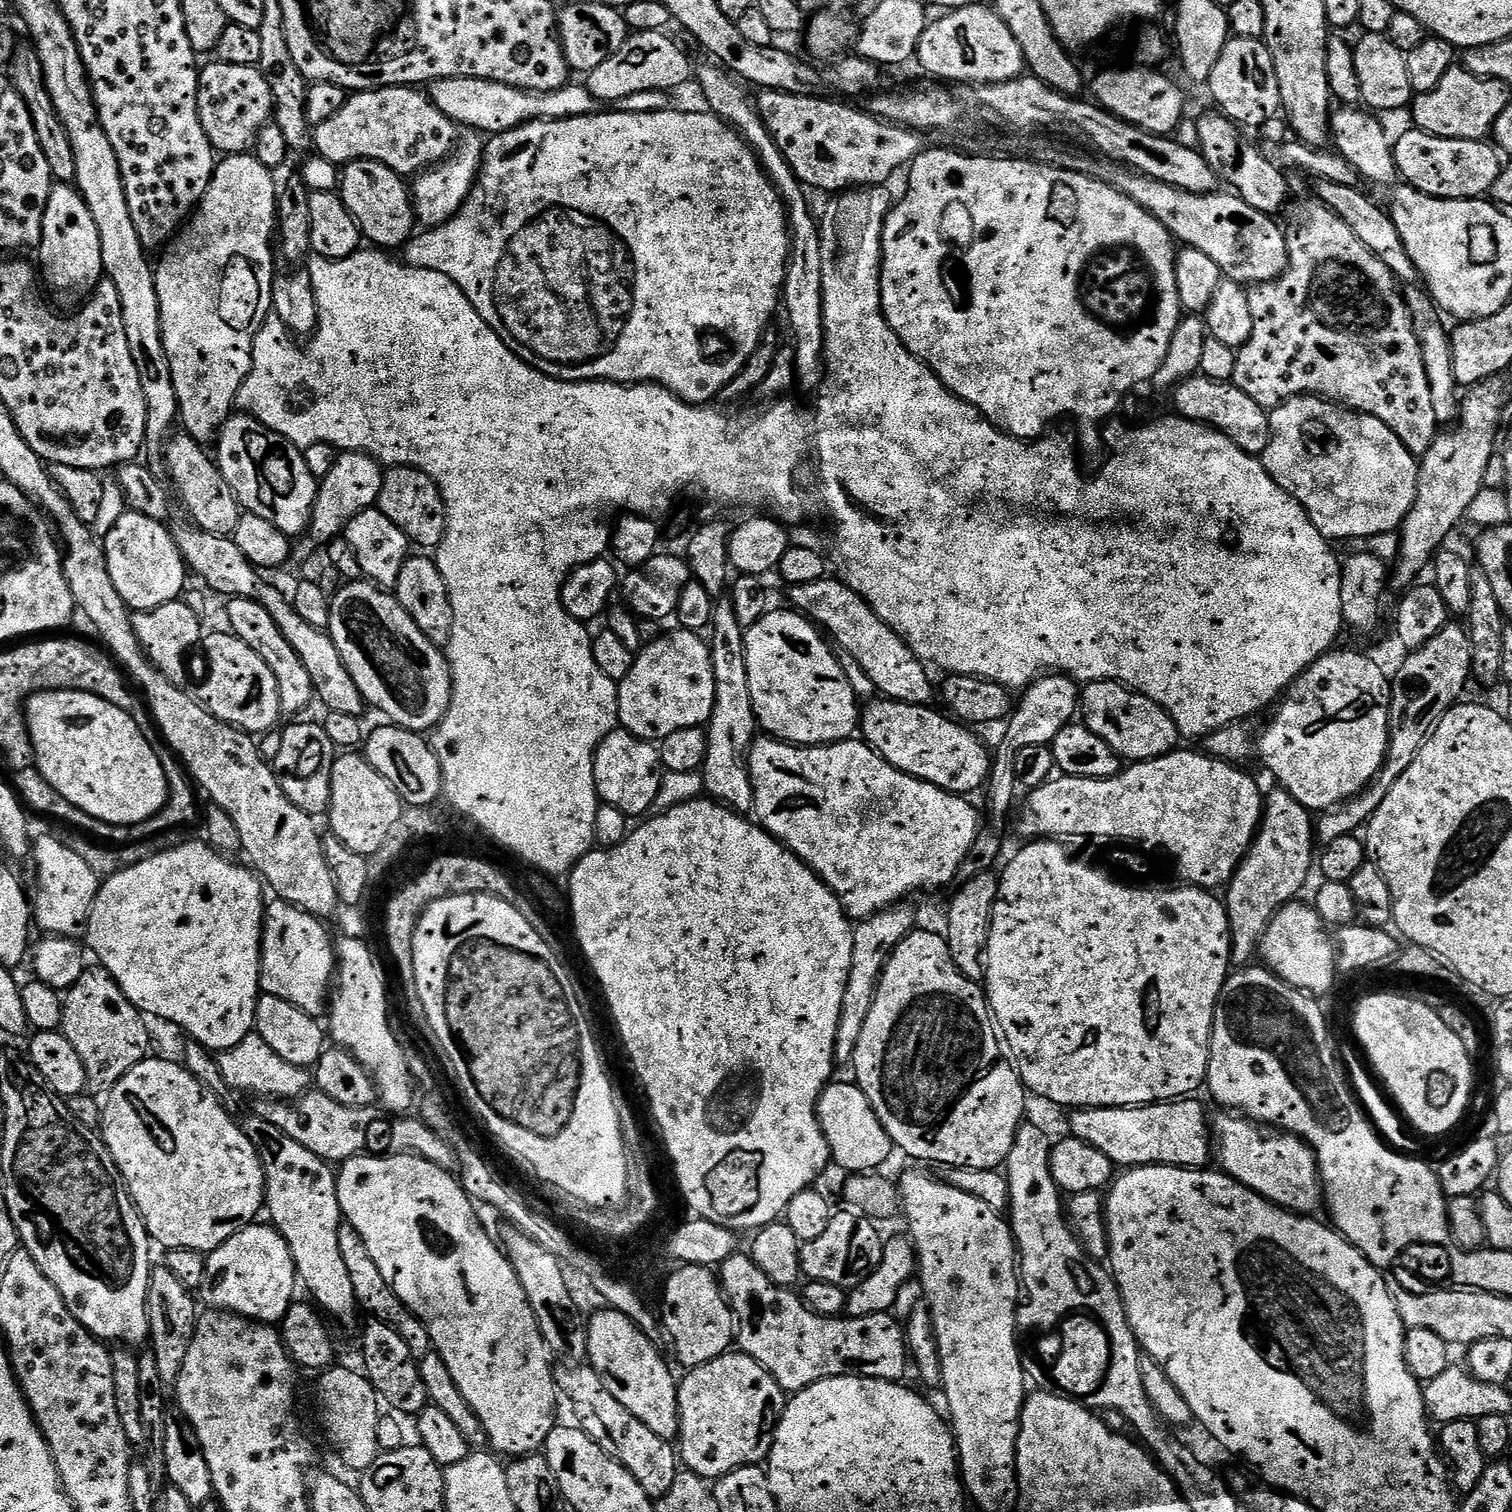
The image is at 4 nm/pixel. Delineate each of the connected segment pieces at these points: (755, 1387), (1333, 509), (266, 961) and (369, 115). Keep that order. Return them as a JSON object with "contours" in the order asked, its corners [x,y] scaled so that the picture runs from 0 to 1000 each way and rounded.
{"contours":[[[[482,893],[452,909],[447,919],[450,933],[448,963],[452,970],[473,980],[489,971],[505,969],[520,928],[519,918],[515,917],[509,906],[493,894]]],[[[854,262],[846,270],[841,271],[840,287],[841,289],[835,302],[836,310],[840,313],[840,316],[843,316],[843,319],[845,319],[845,321],[848,321],[848,324],[851,324],[851,327],[855,328],[864,337],[865,342],[869,345],[869,348],[872,348],[872,351],[880,358],[884,358],[884,357],[894,358],[915,352],[923,352],[933,340],[938,327],[939,308],[937,302],[935,302],[933,298],[930,298],[930,295],[926,292],[925,287],[922,287],[922,284],[919,284],[919,282],[917,282],[917,279],[914,279],[903,272],[896,272],[894,270],[882,267],[880,265],[876,265],[872,262]]],[[[181,595],[177,599],[175,619],[172,622],[172,655],[175,659],[189,660],[200,669],[214,673],[218,654],[224,643],[222,625],[214,614],[215,609],[195,598]]],[[[272,57],[264,58],[245,58],[243,61],[234,61],[228,65],[228,69],[218,78],[206,85],[206,97],[208,103],[216,104],[223,110],[233,108],[235,106],[249,106],[258,112],[268,118],[274,117],[276,115],[294,108],[303,95],[303,83],[292,73],[286,70],[285,65],[280,63],[280,60]]]]}

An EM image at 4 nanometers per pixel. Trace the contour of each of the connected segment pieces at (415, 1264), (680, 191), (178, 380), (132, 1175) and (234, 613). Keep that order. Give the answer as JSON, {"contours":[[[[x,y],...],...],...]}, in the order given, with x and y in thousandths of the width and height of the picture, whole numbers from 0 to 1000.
{"contours":[[[[269,763],[243,764],[232,765],[231,767],[224,771],[222,786],[224,787],[224,795],[227,806],[233,810],[234,813],[237,813],[237,816],[239,816],[239,821],[242,821],[242,827],[245,827],[245,832],[247,832],[250,840],[253,840],[253,845],[255,845],[255,848],[261,853],[261,856],[263,856],[263,858],[266,858],[269,864],[282,877],[282,880],[286,886],[287,894],[291,896],[292,901],[295,901],[295,904],[297,905],[300,914],[303,914],[303,919],[306,919],[306,925],[308,925],[308,927],[311,927],[313,935],[319,940],[325,957],[331,964],[336,963],[335,964],[343,964],[356,961],[360,957],[362,951],[366,944],[365,938],[368,937],[368,918],[369,921],[369,915],[368,913],[368,915],[365,913],[364,901],[366,901],[366,900],[364,899],[362,892],[360,890],[357,878],[353,872],[353,866],[348,858],[348,853],[345,853],[345,848],[343,845],[340,837],[332,827],[331,823],[329,821],[327,823],[323,818],[322,813],[317,810],[317,807],[315,805],[315,797],[307,788],[306,783],[300,776],[287,771],[287,769],[284,769],[278,765],[271,765]]],[[[395,73],[390,77],[375,77],[374,79],[351,79],[349,82],[343,82],[341,85],[338,85],[334,87],[326,89],[321,95],[320,104],[317,109],[317,116],[315,118],[315,121],[312,122],[312,127],[308,131],[308,134],[303,139],[303,142],[298,144],[294,148],[289,148],[285,152],[280,152],[280,154],[273,155],[272,158],[267,162],[266,165],[267,171],[273,177],[281,177],[295,181],[298,187],[304,189],[308,197],[319,208],[319,210],[332,224],[332,226],[342,237],[348,239],[353,245],[361,247],[367,251],[404,251],[406,254],[437,254],[440,258],[445,259],[449,265],[458,269],[468,269],[472,267],[473,262],[476,263],[478,260],[483,251],[487,249],[493,242],[493,237],[499,234],[500,229],[503,228],[503,224],[505,220],[509,219],[511,208],[515,206],[517,201],[517,191],[519,189],[519,182],[521,178],[521,167],[524,164],[524,154],[521,153],[521,138],[519,138],[518,132],[516,132],[515,127],[513,126],[511,120],[509,119],[505,111],[503,110],[503,105],[500,104],[495,93],[483,85],[481,81],[475,77],[472,77],[470,73],[466,74],[405,74]]],[[[159,102],[157,103],[149,103],[144,108],[143,113],[140,114],[140,120],[133,131],[131,137],[128,140],[126,145],[120,150],[118,155],[108,165],[108,170],[106,175],[103,175],[103,191],[104,192],[104,202],[106,203],[106,212],[107,213],[107,226],[110,230],[110,237],[112,238],[112,247],[115,249],[115,258],[119,269],[118,280],[122,280],[121,285],[128,288],[132,294],[140,294],[145,289],[146,282],[154,274],[155,268],[157,267],[160,253],[165,247],[167,241],[167,229],[171,218],[175,215],[180,206],[180,168],[181,171],[181,154],[183,153],[183,129],[184,122],[180,120],[181,114],[173,107],[171,107],[169,103]]],[[[97,700],[73,720],[70,727],[65,748],[85,784],[99,818],[105,825],[106,823],[106,826],[122,825],[139,829],[167,809],[171,802],[173,804],[175,798],[175,776],[171,759],[163,753],[157,741],[156,743],[155,739],[148,733],[149,728],[124,709],[121,703]]],[[[153,396],[150,397],[150,399],[151,413],[150,415],[153,420],[157,421],[160,425],[163,425],[163,427],[165,427],[165,430],[168,430],[168,433],[171,433],[171,435],[173,435],[173,438],[176,438],[176,440],[179,440],[179,443],[181,443],[181,448],[184,448],[186,472],[188,474],[193,474],[190,475],[198,474],[196,473],[208,463],[205,443],[202,443],[202,440],[200,440],[200,435],[197,435],[194,427],[192,427],[192,425],[189,425],[189,419],[187,419],[187,417],[184,417],[184,411],[181,411],[181,409],[179,409],[179,403],[176,403],[176,401],[173,401],[165,396]]]]}

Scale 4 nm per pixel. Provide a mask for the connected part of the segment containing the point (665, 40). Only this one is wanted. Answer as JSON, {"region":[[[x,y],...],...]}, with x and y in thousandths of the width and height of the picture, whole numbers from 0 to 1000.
{"region":[[[422,21],[416,23],[415,26],[396,46],[388,48],[388,58],[389,61],[395,66],[405,66],[409,67],[417,62],[425,62],[425,61],[444,62],[444,58],[450,58],[459,50],[458,42],[455,37],[442,24],[439,21]]]}

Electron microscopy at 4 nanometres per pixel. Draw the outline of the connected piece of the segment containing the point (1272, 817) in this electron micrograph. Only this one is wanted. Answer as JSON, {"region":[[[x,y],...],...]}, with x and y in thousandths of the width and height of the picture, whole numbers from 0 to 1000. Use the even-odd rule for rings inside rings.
{"region":[[[850,522],[843,523],[838,524],[833,549],[828,556],[827,561],[825,562],[825,565],[820,571],[820,575],[815,579],[815,584],[811,587],[811,591],[812,590],[811,600],[815,618],[815,638],[818,641],[826,640],[830,636],[828,634],[831,634],[833,624],[836,622],[840,610],[849,599],[855,597],[859,593],[857,592],[862,589],[865,579],[869,577],[869,567],[872,563],[872,550],[869,547],[868,538],[863,534],[854,524]]]}

